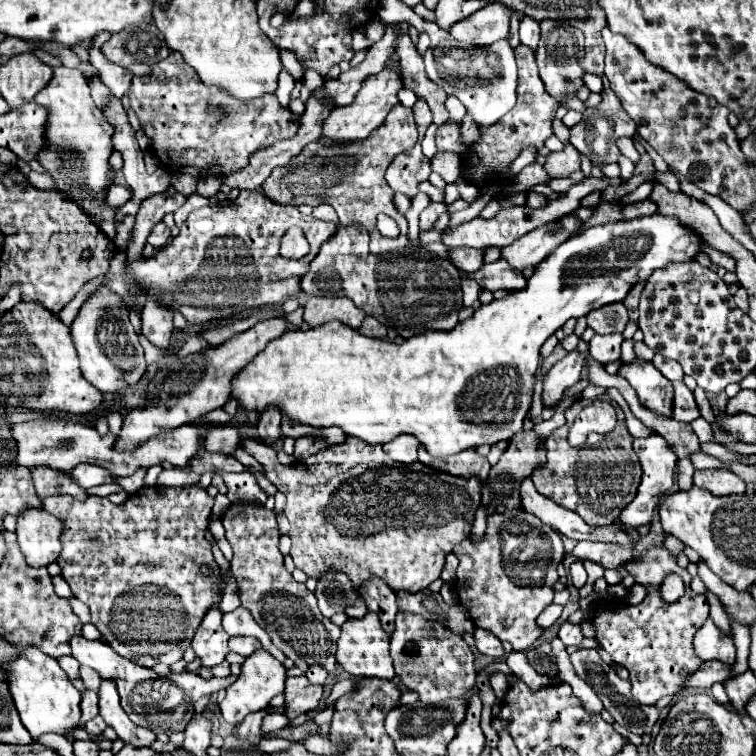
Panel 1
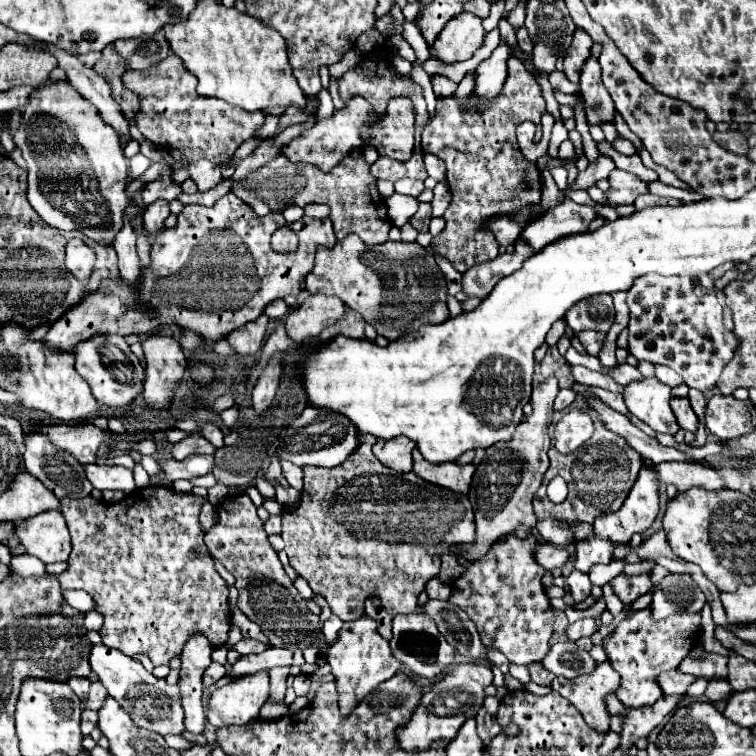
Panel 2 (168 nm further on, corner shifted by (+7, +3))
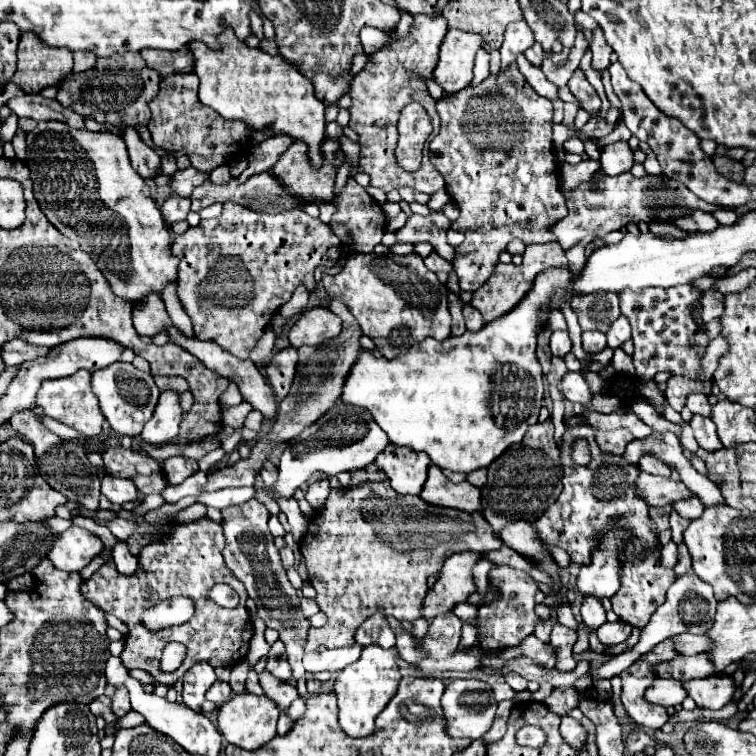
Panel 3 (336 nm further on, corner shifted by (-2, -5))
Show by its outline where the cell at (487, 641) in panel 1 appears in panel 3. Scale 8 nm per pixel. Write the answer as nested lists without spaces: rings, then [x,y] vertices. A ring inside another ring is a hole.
[[[510,672],[510,674],[506,674],[504,678],[506,678],[506,684],[510,684],[512,690],[516,690],[516,692],[524,692],[524,690],[528,690],[528,682],[526,682],[520,674]]]

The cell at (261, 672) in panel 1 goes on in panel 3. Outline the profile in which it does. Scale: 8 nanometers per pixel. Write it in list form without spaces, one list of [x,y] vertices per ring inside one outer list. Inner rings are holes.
[[[238,694],[220,706],[218,730],[230,744],[240,746],[244,750],[258,750],[260,746],[264,746],[268,740],[272,740],[276,736],[278,716],[280,716],[280,710],[268,696]]]

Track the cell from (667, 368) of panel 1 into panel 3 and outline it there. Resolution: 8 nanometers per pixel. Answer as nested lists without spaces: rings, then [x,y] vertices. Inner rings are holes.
[[[690,394],[686,406],[688,406],[688,410],[692,414],[704,416],[704,418],[710,418],[712,416],[712,406],[710,406],[710,402],[708,402],[708,398],[704,394]]]

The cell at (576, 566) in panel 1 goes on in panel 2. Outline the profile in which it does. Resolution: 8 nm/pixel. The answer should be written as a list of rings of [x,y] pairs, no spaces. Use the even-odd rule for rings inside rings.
[[[573,570],[569,574],[567,582],[569,582],[569,590],[571,590],[571,596],[573,596],[575,602],[585,600],[591,594],[591,582],[589,582],[587,574],[581,574],[579,570]]]

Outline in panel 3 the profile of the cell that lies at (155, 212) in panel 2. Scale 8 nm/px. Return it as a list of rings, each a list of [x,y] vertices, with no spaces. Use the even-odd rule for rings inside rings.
[[[170,194],[168,200],[162,204],[162,216],[168,224],[174,224],[178,220],[186,220],[190,212],[190,198],[180,194]]]

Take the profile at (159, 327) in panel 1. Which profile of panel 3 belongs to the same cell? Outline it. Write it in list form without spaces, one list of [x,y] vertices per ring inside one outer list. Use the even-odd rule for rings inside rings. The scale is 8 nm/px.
[[[170,390],[162,392],[156,412],[154,412],[152,420],[144,426],[140,440],[146,444],[154,444],[154,446],[172,442],[178,436],[180,418],[182,418],[182,410],[178,404],[178,394],[174,394]]]

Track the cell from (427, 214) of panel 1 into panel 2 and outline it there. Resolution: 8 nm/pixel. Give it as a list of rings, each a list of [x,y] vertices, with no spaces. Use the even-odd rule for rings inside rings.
[[[421,202],[419,210],[415,212],[415,216],[411,218],[411,226],[417,228],[419,232],[425,232],[429,228],[429,220],[431,220],[431,204]]]

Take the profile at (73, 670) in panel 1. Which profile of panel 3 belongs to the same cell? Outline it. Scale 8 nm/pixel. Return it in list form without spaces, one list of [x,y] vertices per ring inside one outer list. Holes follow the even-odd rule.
[[[100,696],[90,704],[90,710],[94,716],[102,716],[108,724],[116,724],[118,718],[112,712],[112,700],[108,696]]]

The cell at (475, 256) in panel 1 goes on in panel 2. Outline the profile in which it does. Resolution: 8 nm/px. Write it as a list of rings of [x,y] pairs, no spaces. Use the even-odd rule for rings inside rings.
[[[517,56],[509,58],[507,82],[493,106],[463,108],[451,98],[437,98],[437,114],[423,130],[421,148],[433,152],[447,164],[447,186],[453,194],[445,210],[445,230],[433,238],[435,254],[447,258],[461,274],[479,262],[493,260],[499,254],[493,234],[483,232],[483,222],[497,214],[513,214],[521,206],[531,206],[541,198],[541,176],[533,164],[519,154],[515,128],[519,122],[531,120],[537,126],[535,142],[541,138],[541,116],[545,114],[545,98],[537,80],[525,70]]]

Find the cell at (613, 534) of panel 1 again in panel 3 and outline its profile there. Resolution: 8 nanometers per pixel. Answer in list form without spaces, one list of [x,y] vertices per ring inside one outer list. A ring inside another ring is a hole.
[[[672,509],[670,513],[670,528],[672,540],[676,542],[676,544],[682,542],[682,534],[684,534],[684,530],[686,530],[688,524],[690,524],[690,520],[684,520],[676,510]]]

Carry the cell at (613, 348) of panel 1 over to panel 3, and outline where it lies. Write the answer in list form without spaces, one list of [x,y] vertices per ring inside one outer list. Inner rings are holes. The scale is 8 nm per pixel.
[[[586,330],[582,332],[582,348],[588,354],[596,354],[606,348],[606,336],[598,330]]]

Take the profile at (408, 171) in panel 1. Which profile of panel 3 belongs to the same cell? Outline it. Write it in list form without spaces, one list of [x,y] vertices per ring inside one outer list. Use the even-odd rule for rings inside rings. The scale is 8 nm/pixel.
[[[442,16],[414,18],[414,24],[410,26],[410,34],[406,38],[396,38],[394,30],[386,30],[388,34],[392,34],[392,38],[378,52],[370,54],[360,74],[354,76],[354,82],[350,88],[350,96],[352,96],[350,128],[358,134],[360,146],[362,146],[358,172],[364,172],[362,168],[366,168],[366,174],[370,174],[370,186],[382,188],[384,192],[390,192],[402,186],[412,186],[424,194],[434,194],[444,188],[444,178],[438,174],[438,170],[434,170],[432,162],[428,160],[428,146],[424,148],[422,166],[416,172],[406,172],[398,168],[394,152],[399,137],[396,124],[398,124],[400,110],[408,102],[420,102],[430,114],[434,130],[440,128],[436,102],[428,94],[428,88],[424,82],[432,78],[434,66],[438,62],[438,50],[446,30],[448,26]]]

